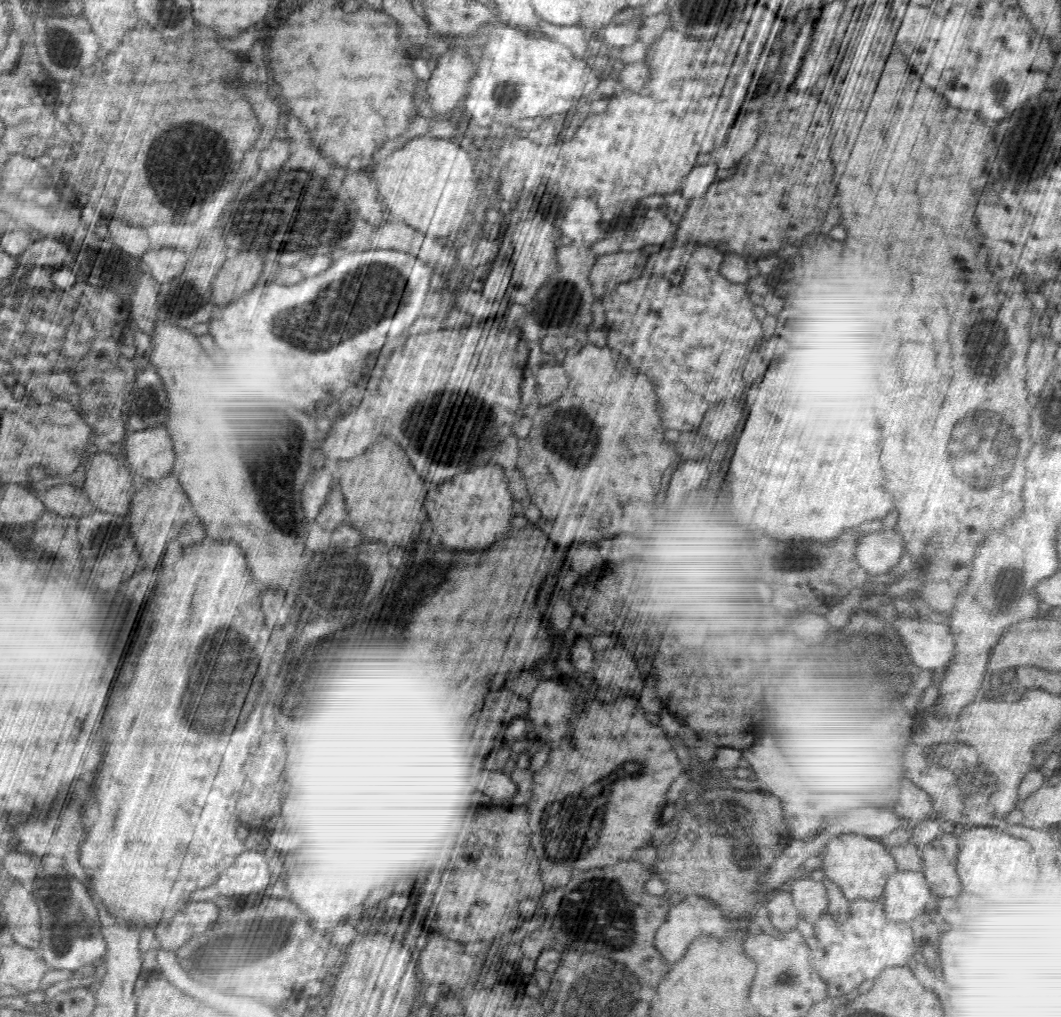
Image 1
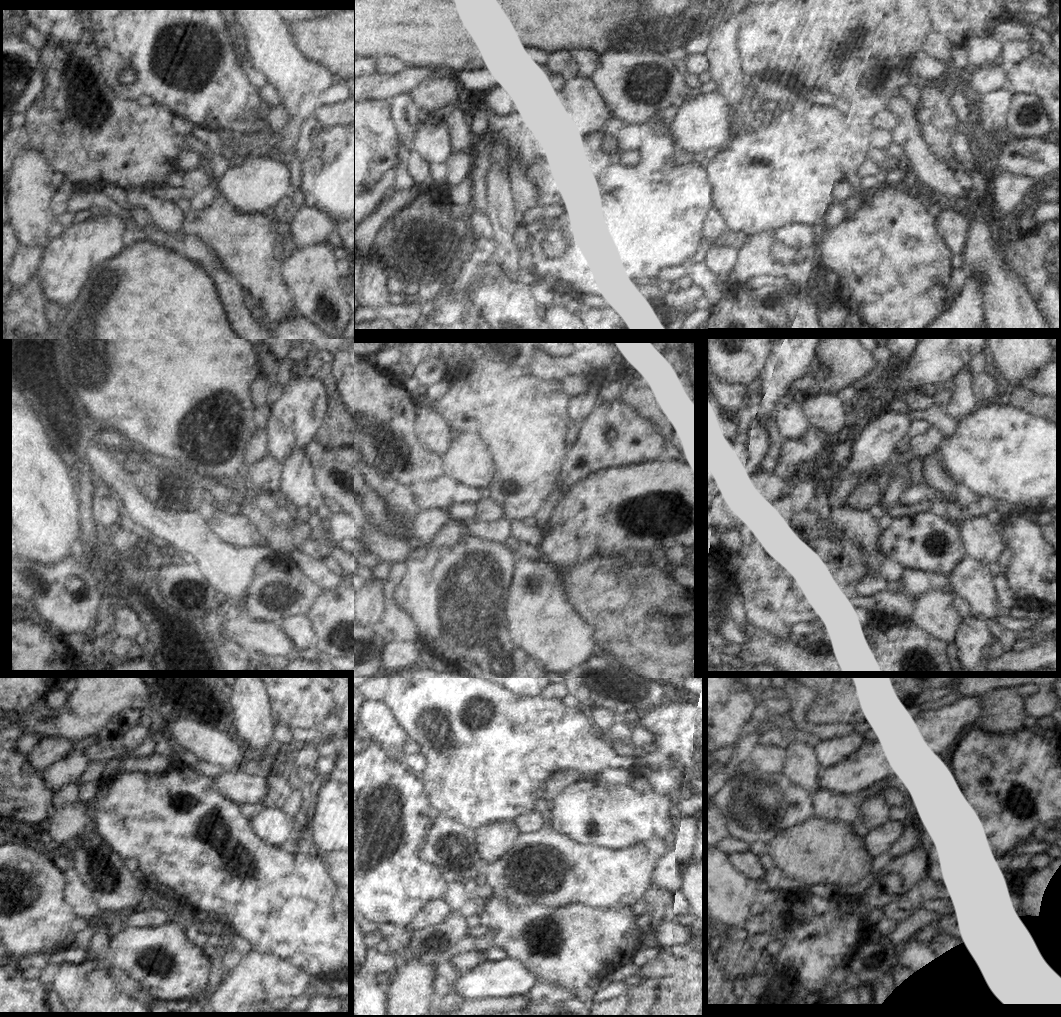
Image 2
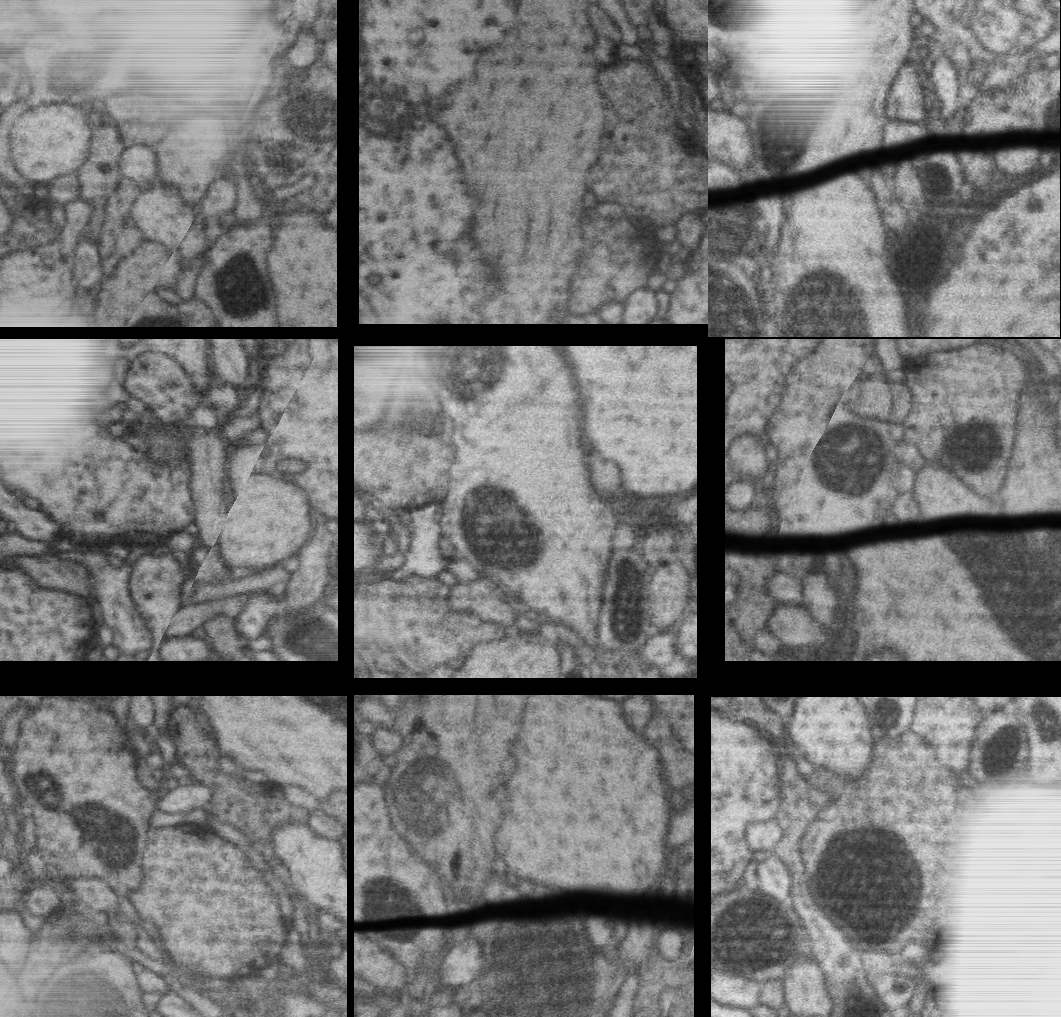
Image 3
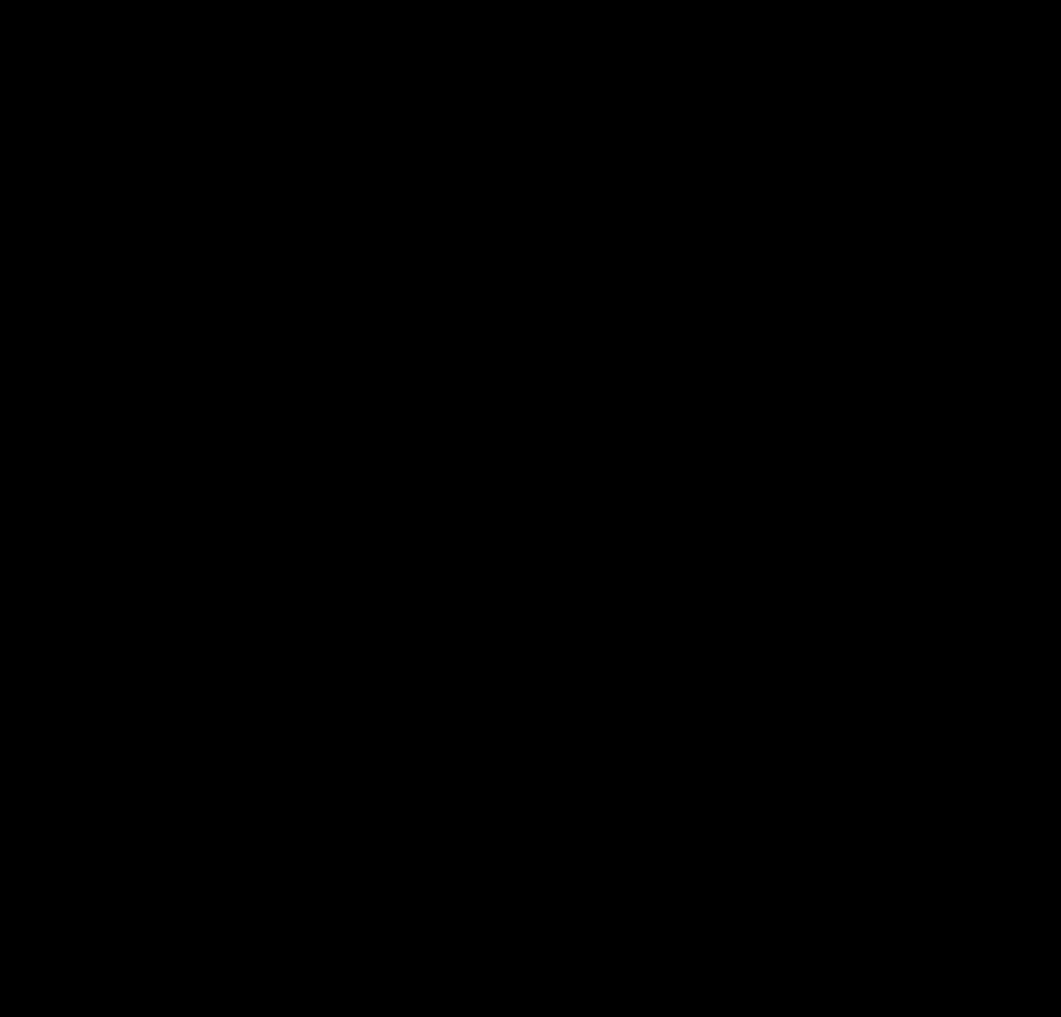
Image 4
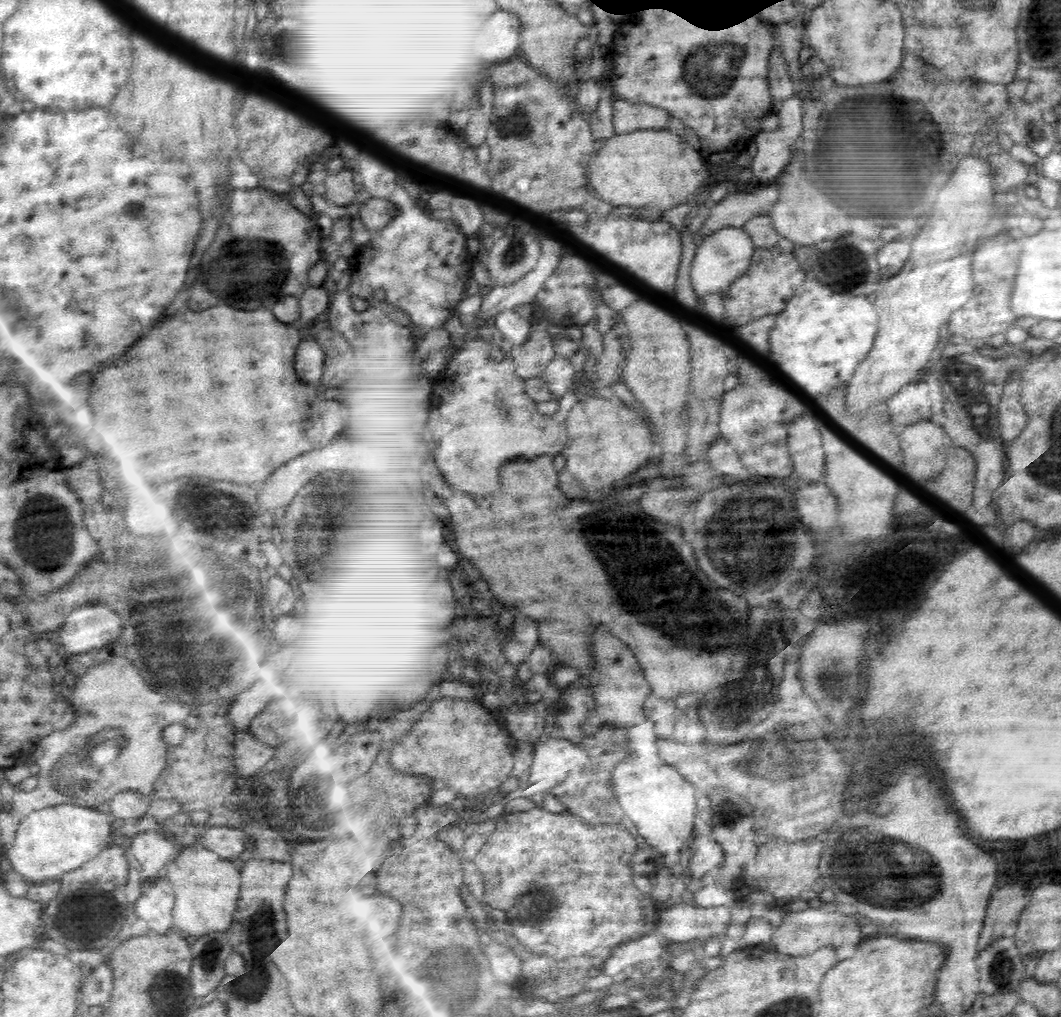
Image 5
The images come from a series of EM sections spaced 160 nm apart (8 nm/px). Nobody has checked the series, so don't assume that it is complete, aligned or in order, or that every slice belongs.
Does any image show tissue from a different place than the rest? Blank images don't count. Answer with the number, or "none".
2

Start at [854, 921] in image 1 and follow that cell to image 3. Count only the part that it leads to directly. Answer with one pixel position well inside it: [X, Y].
[157, 211]

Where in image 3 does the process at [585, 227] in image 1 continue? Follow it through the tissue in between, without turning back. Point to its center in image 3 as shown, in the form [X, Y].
[110, 585]

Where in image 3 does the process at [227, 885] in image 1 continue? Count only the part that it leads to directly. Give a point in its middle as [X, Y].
[424, 558]

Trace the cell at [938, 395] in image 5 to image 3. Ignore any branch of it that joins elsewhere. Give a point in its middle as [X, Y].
[905, 100]

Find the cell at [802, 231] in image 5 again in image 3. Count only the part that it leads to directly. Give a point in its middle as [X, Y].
[804, 991]

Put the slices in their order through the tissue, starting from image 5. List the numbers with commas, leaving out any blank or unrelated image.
5, 3, 1

